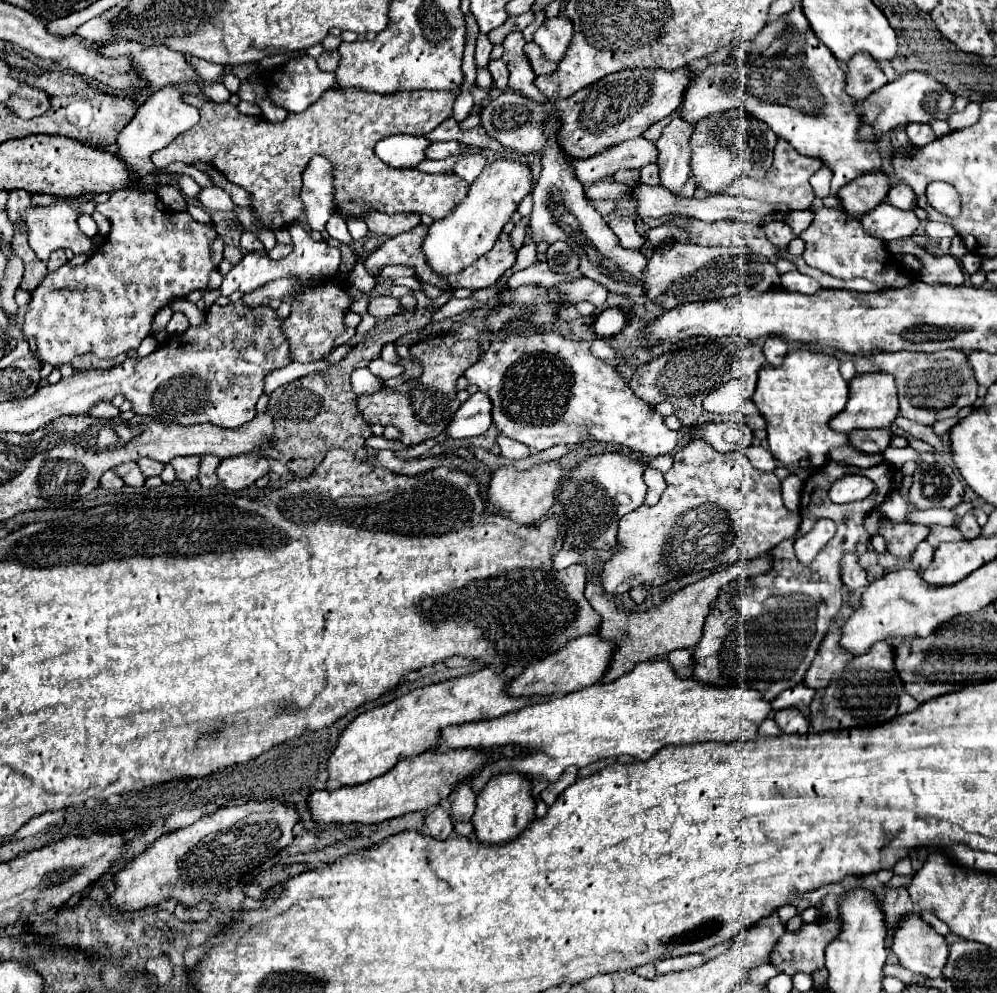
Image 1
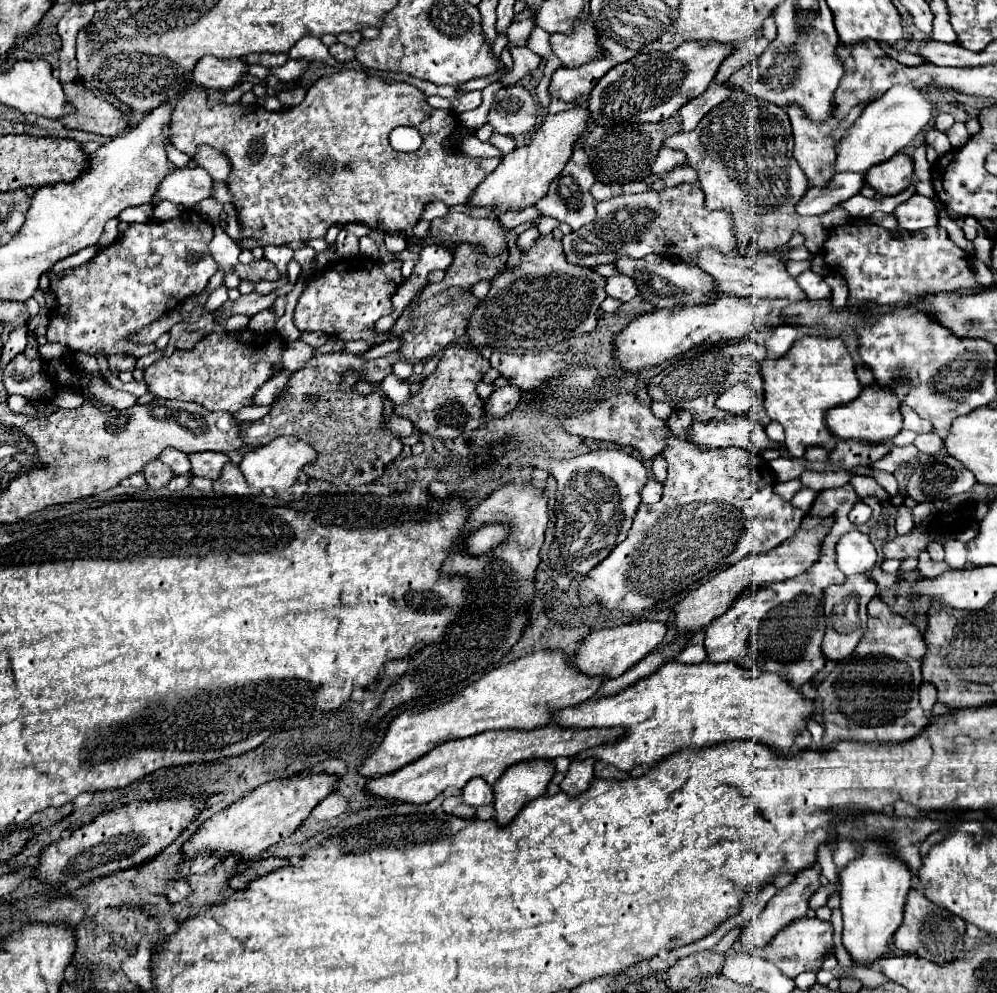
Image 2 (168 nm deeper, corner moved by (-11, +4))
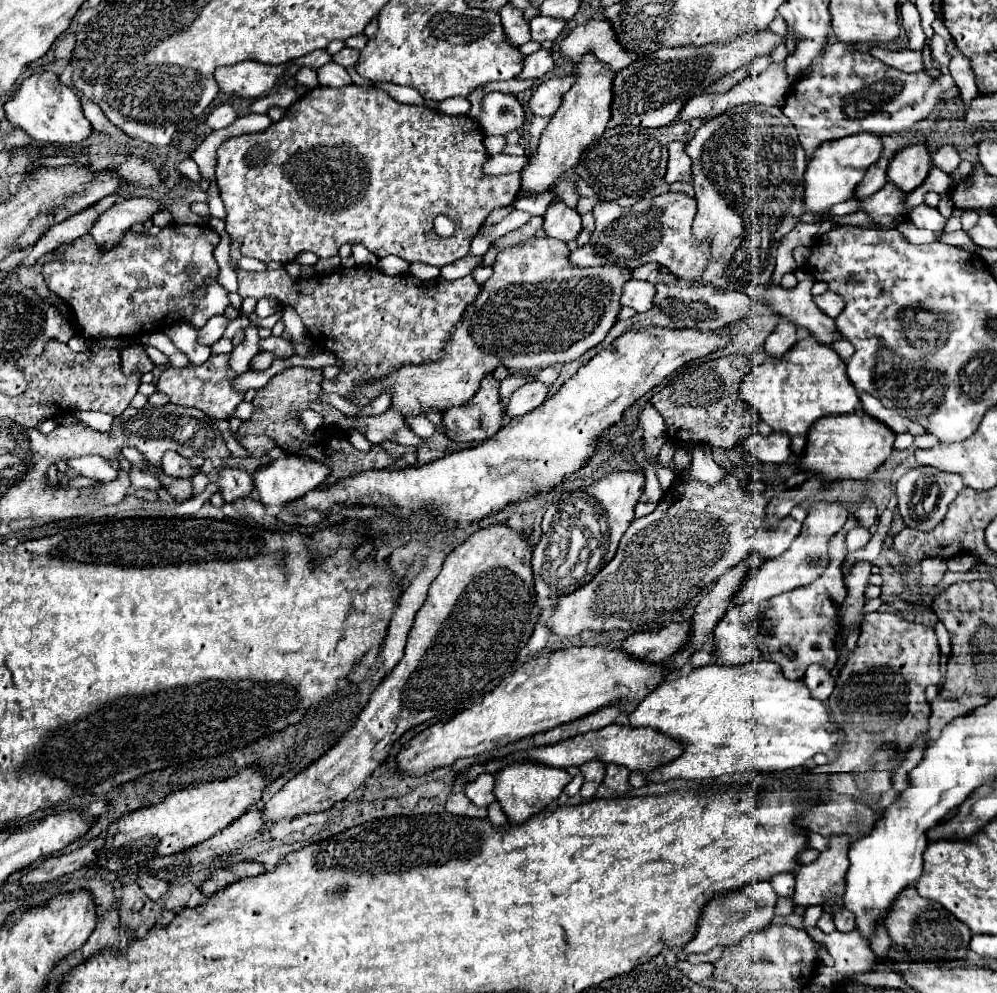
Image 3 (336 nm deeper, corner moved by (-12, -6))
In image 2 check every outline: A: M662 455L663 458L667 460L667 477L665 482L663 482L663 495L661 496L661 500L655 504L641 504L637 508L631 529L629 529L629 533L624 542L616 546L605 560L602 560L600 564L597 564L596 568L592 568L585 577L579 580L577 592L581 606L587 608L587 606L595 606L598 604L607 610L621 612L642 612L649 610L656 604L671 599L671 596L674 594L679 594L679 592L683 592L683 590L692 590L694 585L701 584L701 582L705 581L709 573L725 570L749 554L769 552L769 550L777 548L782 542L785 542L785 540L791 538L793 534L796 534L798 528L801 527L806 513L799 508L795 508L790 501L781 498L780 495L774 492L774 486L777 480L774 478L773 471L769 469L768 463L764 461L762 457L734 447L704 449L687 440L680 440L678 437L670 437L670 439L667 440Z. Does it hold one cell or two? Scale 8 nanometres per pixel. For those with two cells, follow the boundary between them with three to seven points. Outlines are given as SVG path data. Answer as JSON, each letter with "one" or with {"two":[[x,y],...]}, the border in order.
{"A":"one"}

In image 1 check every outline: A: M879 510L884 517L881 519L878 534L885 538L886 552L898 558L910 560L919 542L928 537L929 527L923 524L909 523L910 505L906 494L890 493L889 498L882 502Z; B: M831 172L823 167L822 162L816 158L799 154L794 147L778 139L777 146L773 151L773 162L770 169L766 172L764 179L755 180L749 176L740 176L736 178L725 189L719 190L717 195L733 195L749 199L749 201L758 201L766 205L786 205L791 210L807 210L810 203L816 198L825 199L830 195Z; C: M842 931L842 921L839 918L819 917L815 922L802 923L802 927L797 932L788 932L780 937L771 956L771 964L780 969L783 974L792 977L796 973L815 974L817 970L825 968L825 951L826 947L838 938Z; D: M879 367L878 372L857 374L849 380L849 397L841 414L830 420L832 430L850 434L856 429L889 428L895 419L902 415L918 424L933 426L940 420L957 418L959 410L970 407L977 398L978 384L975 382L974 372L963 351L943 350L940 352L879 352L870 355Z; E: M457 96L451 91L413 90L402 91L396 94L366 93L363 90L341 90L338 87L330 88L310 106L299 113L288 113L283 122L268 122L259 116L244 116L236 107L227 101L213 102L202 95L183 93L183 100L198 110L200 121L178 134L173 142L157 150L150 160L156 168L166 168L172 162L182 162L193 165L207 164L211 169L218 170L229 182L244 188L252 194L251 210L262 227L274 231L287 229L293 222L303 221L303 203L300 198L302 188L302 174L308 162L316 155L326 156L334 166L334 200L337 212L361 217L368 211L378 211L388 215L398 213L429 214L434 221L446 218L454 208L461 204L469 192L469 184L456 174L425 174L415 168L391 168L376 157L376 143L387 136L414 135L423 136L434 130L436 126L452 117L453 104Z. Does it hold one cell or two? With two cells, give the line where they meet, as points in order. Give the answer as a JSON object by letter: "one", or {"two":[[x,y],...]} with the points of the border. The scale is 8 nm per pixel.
{"A":{"two":[[884,517],[896,521],[908,523]]},"B":{"two":[[822,167],[808,179],[809,186],[814,193]]},"C":"one","D":{"two":[[880,371],[889,372],[894,377],[899,414]]},"E":"one"}

